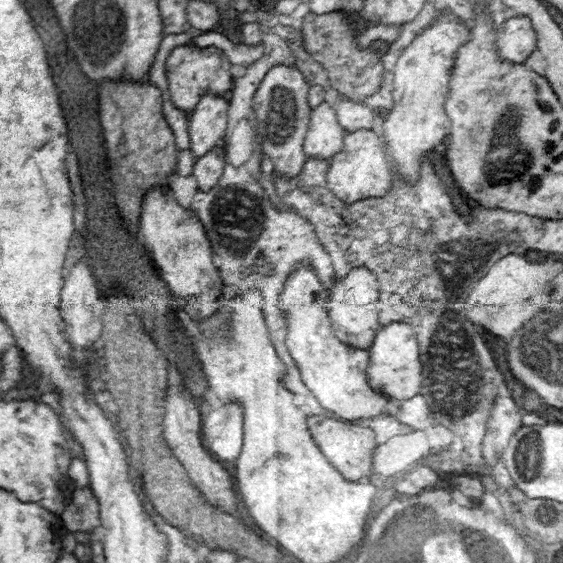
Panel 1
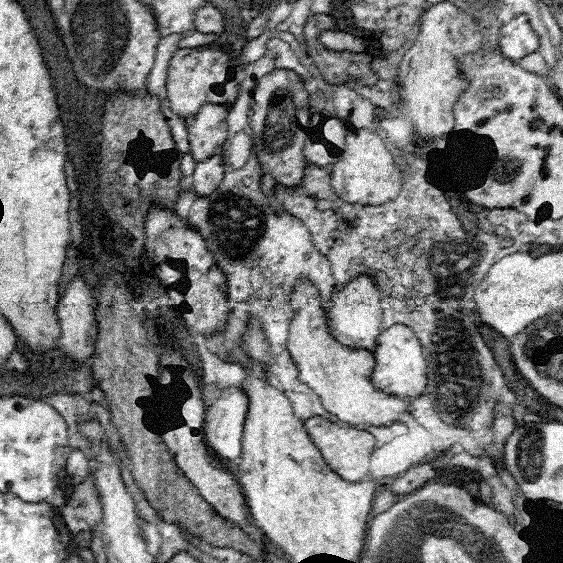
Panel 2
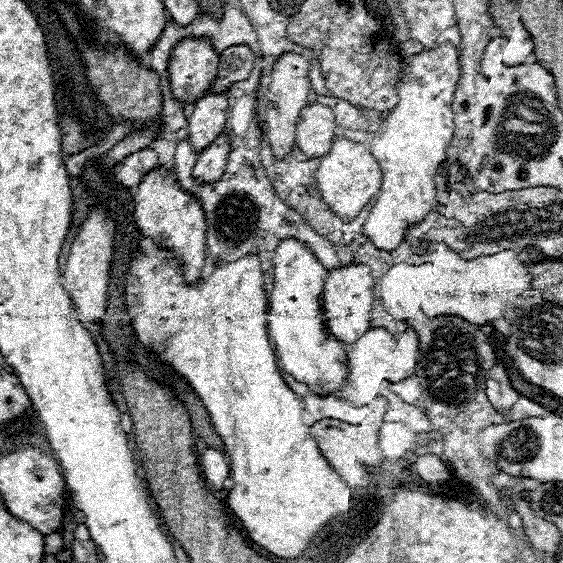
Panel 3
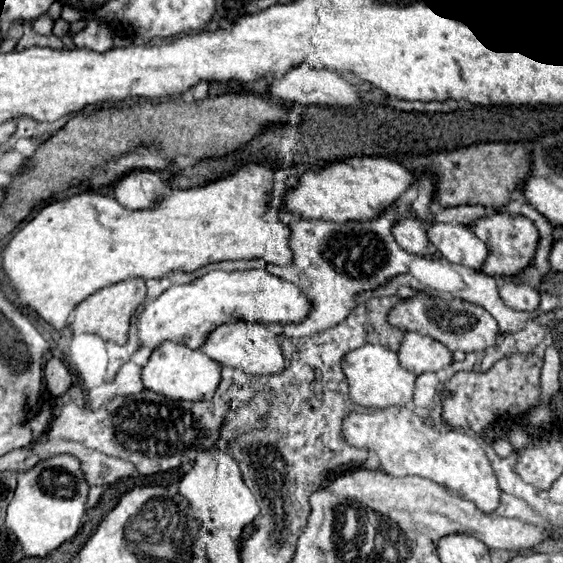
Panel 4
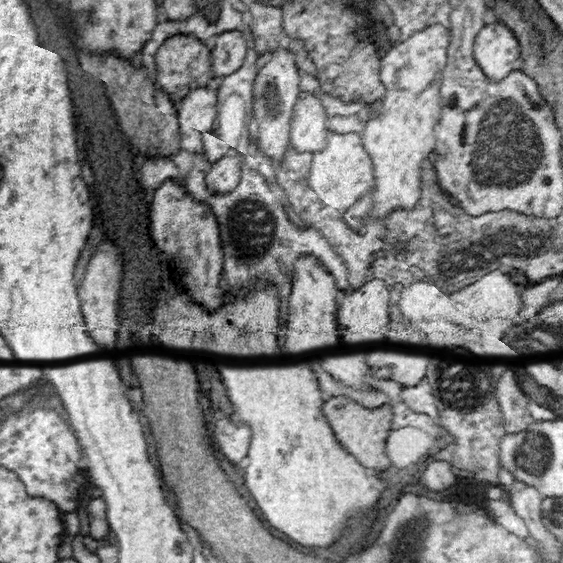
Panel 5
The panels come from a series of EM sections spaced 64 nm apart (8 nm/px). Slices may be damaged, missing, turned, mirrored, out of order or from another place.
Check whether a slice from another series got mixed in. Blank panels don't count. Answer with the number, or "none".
none

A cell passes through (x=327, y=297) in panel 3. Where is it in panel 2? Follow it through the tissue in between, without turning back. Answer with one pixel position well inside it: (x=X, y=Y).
(x=355, y=314)

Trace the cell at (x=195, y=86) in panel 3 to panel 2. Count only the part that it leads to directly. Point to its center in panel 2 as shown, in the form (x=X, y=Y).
(x=201, y=75)

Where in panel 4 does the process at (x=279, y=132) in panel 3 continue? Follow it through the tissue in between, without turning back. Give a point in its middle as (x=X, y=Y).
(x=458, y=324)

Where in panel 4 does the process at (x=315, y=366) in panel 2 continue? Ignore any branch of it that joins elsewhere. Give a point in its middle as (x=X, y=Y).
(x=185, y=313)

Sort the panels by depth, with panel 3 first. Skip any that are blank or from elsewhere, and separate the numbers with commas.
3, 5, 4, 1, 2

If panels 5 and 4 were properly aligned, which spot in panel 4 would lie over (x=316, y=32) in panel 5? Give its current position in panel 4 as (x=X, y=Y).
(x=515, y=380)

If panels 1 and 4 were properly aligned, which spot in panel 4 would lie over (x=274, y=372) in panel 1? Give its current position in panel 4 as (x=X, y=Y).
(x=195, y=255)

